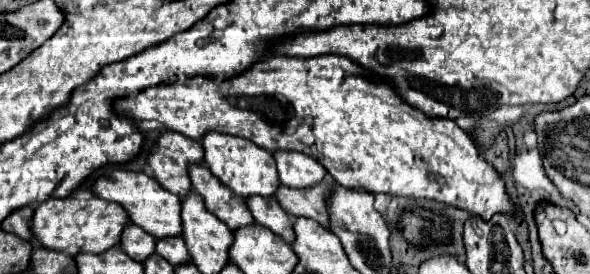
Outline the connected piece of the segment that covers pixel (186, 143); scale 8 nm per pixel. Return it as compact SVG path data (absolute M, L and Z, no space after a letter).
M162 131L150 149L146 163L164 189L184 197L190 191L188 165L202 163L200 155L204 155L204 151L200 151L200 141L192 141L174 131Z

